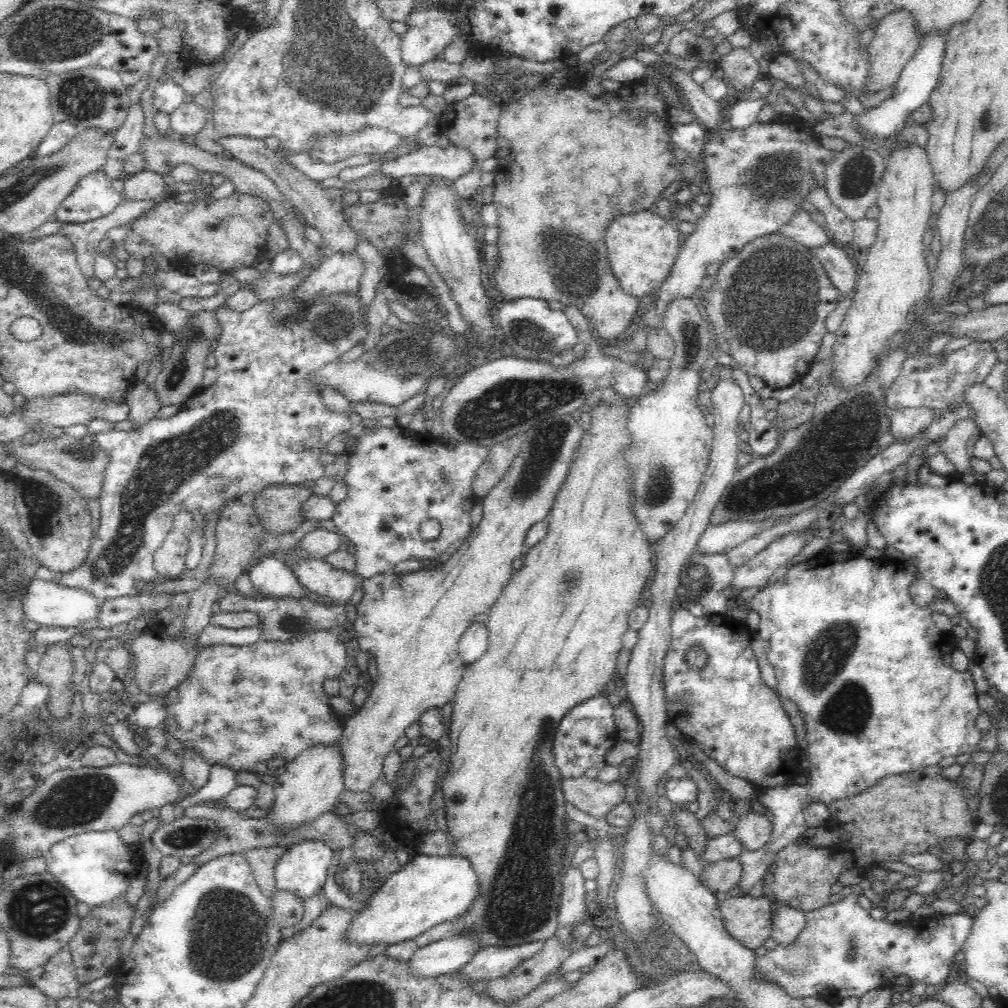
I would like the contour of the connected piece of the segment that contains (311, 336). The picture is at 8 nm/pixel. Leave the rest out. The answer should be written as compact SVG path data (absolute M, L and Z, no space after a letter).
M359 289L359 290L358 290L358 291L355 291L355 292L334 292L334 294L328 294L328 296L316 296L316 298L314 298L314 300L310 300L310 302L308 302L308 304L306 304L306 314L304 314L304 316L302 316L302 318L298 318L298 320L290 320L290 322L288 322L288 324L286 324L286 323L285 323L285 322L282 322L282 321L281 321L281 320L277 320L277 318L275 318L275 316L273 316L273 308L274 308L274 307L275 307L275 302L276 302L276 301L277 301L277 298L270 298L270 299L269 299L269 300L258 300L258 302L256 302L256 304L254 304L254 306L250 306L250 308L246 308L246 309L244 309L244 310L234 310L234 309L233 309L233 308L230 308L230 307L229 307L229 304L227 304L227 302L222 302L222 303L221 303L221 304L220 304L220 305L219 305L219 306L218 306L218 307L216 307L216 308L215 308L215 311L216 311L216 319L218 319L218 323L220 323L220 336L219 336L219 342L218 342L218 344L217 344L217 345L216 345L216 346L215 346L215 348L213 348L213 349L212 349L212 351L213 351L213 353L214 353L214 356L215 356L215 358L216 358L216 366L215 366L215 368L216 368L216 381L215 381L215 382L214 382L214 383L213 383L213 384L211 384L211 385L209 385L209 386L206 386L206 387L203 387L203 386L201 386L201 387L200 387L200 388L198 388L198 390L196 390L196 392L194 392L194 394L192 394L192 396L191 396L191 397L190 397L190 398L189 398L189 399L188 399L188 400L187 400L187 401L186 401L186 402L185 402L185 403L184 403L184 404L183 404L183 405L182 405L182 406L181 406L181 407L180 407L180 410L179 410L179 411L178 411L178 412L176 412L176 414L174 414L174 415L173 415L173 416L170 416L170 418L154 418L154 419L153 419L153 420L150 420L150 422L147 422L147 423L146 423L146 424L145 424L145 425L144 425L144 426L141 426L141 427L140 427L140 428L139 428L139 429L138 429L138 430L137 430L137 431L132 431L132 430L131 430L131 431L129 431L129 432L124 432L124 431L120 431L120 430L115 430L115 429L114 429L114 428L110 428L110 429L108 429L108 430L105 430L105 431L102 431L102 430L101 430L101 432L97 432L97 433L91 433L91 434L89 434L89 438L90 438L90 440L92 440L92 441L94 441L94 443L96 443L96 445L98 445L98 447L100 447L100 449L102 449L102 451L106 451L106 457L108 457L108 460L106 460L106 464L104 464L104 472L102 472L102 486L100 486L100 492L99 492L99 494L98 494L98 500L99 500L99 503L100 503L100 510L101 510L101 518L100 518L100 525L99 525L99 529L98 529L98 533L96 533L96 535L94 535L94 536L93 536L93 537L92 537L92 538L91 538L91 545L90 545L90 548L89 548L89 555L88 555L88 556L87 556L87 557L86 557L86 560L85 560L85 563L82 563L82 564L81 564L81 565L80 565L80 566L78 566L78 568L77 568L77 569L74 569L74 570L73 570L73 571L70 571L70 572L67 572L67 573L62 573L62 577L61 577L61 578L59 578L59 581L58 581L58 583L59 583L59 584L60 584L60 585L64 585L64 586L71 586L71 587L72 587L72 588L85 588L85 589L86 589L86 590L87 590L87 591L88 591L88 592L90 592L90 595L93 595L93 596L94 596L94 597L96 597L96 599L98 599L98 600L102 600L102 601L103 601L103 600L106 600L106 599L114 599L114 598L121 598L121 597L126 597L126 596L129 596L129 595L133 595L133 594L134 594L134 590L135 590L135 586L134 586L134 584L136 584L136 583L137 583L137 582L140 582L140 581L142 581L142 582L143 582L143 583L145 583L145 584L146 584L146 583L149 583L149 582L151 582L151 581L159 581L159 579L158 579L158 578L157 578L157 577L156 577L156 576L155 576L155 573L154 573L154 568L153 568L153 556L154 556L154 553L155 553L155 552L156 552L156 551L157 551L157 550L158 550L158 548L160 548L160 546L162 546L162 543L163 543L163 542L164 542L164 539L165 539L165 538L166 538L166 535L167 535L167 534L168 534L168 532L170 532L170 529L171 529L171 528L172 528L172 527L173 527L173 522L174 522L174 519L173 519L173 518L174 518L174 517L175 517L175 516L176 516L176 515L177 515L177 514L178 514L178 513L181 513L181 512L182 512L182 511L188 511L188 512L190 512L190 513L192 513L192 512L194 512L194 511L198 511L198 512L199 512L199 513L201 513L201 514L203 514L203 518L204 518L204 520L206 520L206 525L207 525L207 524L209 524L209 523L210 523L210 522L211 522L211 520L212 520L212 519L205 519L205 518L206 518L206 516L207 516L207 515L214 515L214 516L216 516L216 518L215 518L215 519L216 519L216 521L215 521L215 525L214 525L214 526L216 526L216 522L218 522L218 520L219 520L219 518L220 518L220 516L221 516L221 512L222 512L222 511L223 511L223 508L224 508L224 507L225 507L225 505L226 505L226 504L228 504L228 503L229 503L229 502L230 502L230 501L233 501L233 500L234 500L234 499L238 499L238 498L239 498L239 497L240 497L240 496L242 496L242 495L243 495L243 494L246 494L246 493L247 493L247 492L252 492L252 493L253 493L253 494L254 494L254 495L255 495L255 494L256 494L256 493L257 493L257 492L258 492L258 491L261 491L261 490L262 490L262 489L263 489L263 488L266 488L266 487L269 487L269 486L272 486L272 485L292 485L292 484L302 484L302 483L303 483L303 482L304 482L304 481L305 481L305 480L314 480L314 481L317 481L317 480L318 480L318 479L319 479L319 478L322 478L322 476L323 476L323 475L324 475L324 474L325 474L325 473L326 473L326 472L327 472L327 471L326 471L326 466L325 466L325 465L324 465L324 464L323 464L323 463L322 463L322 462L321 462L321 461L320 461L320 458L321 458L321 455L322 455L322 454L324 454L324 453L325 453L325 452L326 452L326 450L327 450L327 449L326 449L326 446L327 446L327 445L328 445L328 443L329 443L329 442L330 442L330 441L331 441L331 440L332 440L332 438L334 438L334 437L335 437L335 436L338 436L338 434L349 434L349 433L350 433L350 431L351 431L351 430L352 430L352 428L353 428L353 426L352 426L352 425L353 425L353 424L352 424L352 423L351 423L351 422L350 422L350 418L349 418L349 414L346 414L346 413L347 413L347 412L342 412L342 413L341 413L341 412L337 412L337 411L333 411L333 410L331 410L331 409L330 409L330 408L328 408L328 407L327 407L327 406L326 406L326 405L325 405L325 403L324 403L324 401L323 401L323 398L322 398L322 397L321 397L321 396L320 396L320 388L317 388L317 386L315 386L315 380L311 380L311 376L312 376L312 375L313 375L313 374L314 374L314 373L315 373L315 372L316 372L316 371L317 371L317 370L320 370L320 369L321 369L321 368L322 368L322 367L324 367L324 366L325 366L325 364L328 364L328 363L331 363L331 362L334 362L334 361L336 361L336 360L337 360L337 359L338 359L338 357L339 357L339 356L342 356L342 354L344 354L344 352L348 352L348 351L350 351L350 350L352 350L352 349L353 349L353 348L355 348L355 347L356 347L356 346L358 346L358 345L359 345L359 344L362 344L362 342L363 342L363 343L365 343L365 340L366 340L366 338L367 338L367 336L368 336L368 334L370 334L370 324L369 324L369 319L368 319L368 314L367 314L367 310L365 310L365 308L366 308L366 306L365 306L365 304L364 304L364 303L362 303L362 302L361 302L361 301L360 301L360 299L361 299L361 296L360 296L360 289Z

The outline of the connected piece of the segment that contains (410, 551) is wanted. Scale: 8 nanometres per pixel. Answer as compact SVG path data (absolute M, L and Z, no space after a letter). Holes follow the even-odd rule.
M395 425L377 427L376 432L365 433L357 445L349 438L346 454L349 455L350 464L342 480L347 484L348 493L344 500L336 504L332 520L344 542L354 544L354 574L361 580L392 572L396 564L403 560L415 559L426 563L428 560L442 559L470 535L470 510L479 499L472 492L471 482L489 455L488 447L457 441L454 446L446 446L432 434L418 433ZM423 520L440 523L440 534L436 540L426 542L422 538L419 528Z

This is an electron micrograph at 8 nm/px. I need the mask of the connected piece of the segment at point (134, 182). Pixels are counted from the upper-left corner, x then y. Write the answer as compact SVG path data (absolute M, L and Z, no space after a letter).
M150 170L138 172L124 178L124 199L130 201L161 200L164 191L164 180L160 174Z

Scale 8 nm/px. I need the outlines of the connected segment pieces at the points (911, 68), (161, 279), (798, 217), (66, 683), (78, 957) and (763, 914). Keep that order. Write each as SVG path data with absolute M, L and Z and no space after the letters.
M935 31L922 35L914 56L904 64L904 68L895 82L892 95L879 106L866 108L863 114L858 115L856 127L860 126L860 130L871 132L874 137L880 139L896 138L898 133L905 128L905 121L910 112L914 112L919 106L929 102L929 96L938 84L946 41L946 33Z
M171 268L160 269L154 276L155 286L164 286L170 292L180 294L181 298L187 296L212 296L218 292L218 284L202 284L190 273L178 272Z
M803 208L793 214L788 224L780 227L779 231L784 236L789 236L794 242L799 242L808 248L833 244L833 239L826 228L820 227L811 216L810 209Z
M48 648L46 654L41 657L37 677L37 683L46 685L49 689L48 698L45 702L48 718L52 721L68 720L71 715L67 705L72 704L68 695L73 689L72 676L74 672L71 655L65 648Z
M126 899L113 900L102 907L94 907L85 918L81 918L79 931L67 944L73 956L73 965L77 981L88 984L107 974L108 970L120 959L120 947L124 936L130 932L130 920L134 916L134 906L128 905Z
M739 895L720 904L724 928L746 948L757 949L773 934L773 912L780 902L763 895Z

